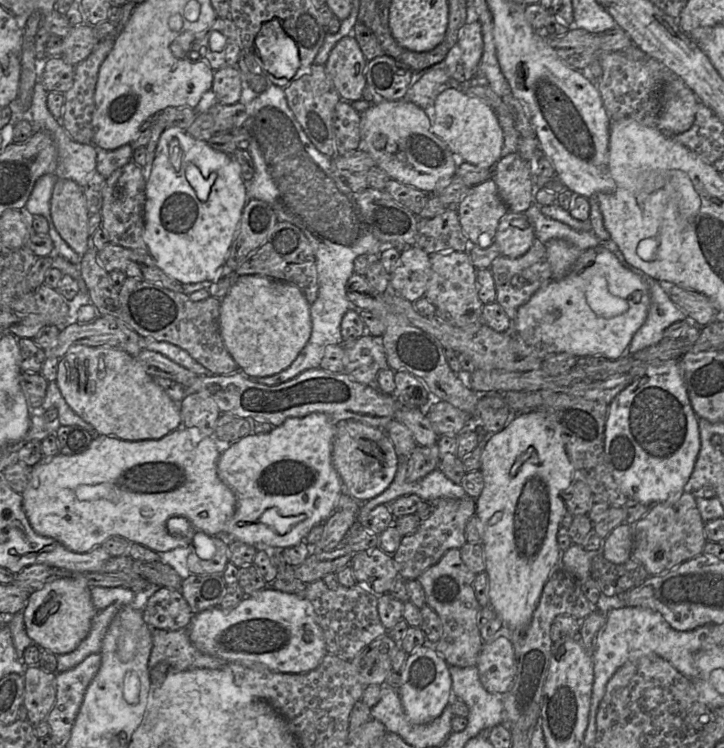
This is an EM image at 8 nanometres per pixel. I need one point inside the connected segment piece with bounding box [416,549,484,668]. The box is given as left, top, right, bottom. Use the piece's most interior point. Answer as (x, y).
(448, 585)

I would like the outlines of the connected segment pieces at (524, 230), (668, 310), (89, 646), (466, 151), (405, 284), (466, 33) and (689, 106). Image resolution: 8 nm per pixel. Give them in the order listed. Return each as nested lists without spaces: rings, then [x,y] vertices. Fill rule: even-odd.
[[[508,210],[500,219],[495,242],[500,255],[517,258],[531,247],[535,239],[534,227],[524,212]]]
[[[637,268],[631,269],[645,280],[650,293],[648,316],[628,347],[628,353],[632,355],[662,341],[664,330],[671,324],[686,319],[687,315],[672,302],[659,281]]]
[[[91,587],[91,598],[95,609],[95,615],[91,622],[89,634],[81,641],[72,652],[57,655],[56,673],[68,671],[85,658],[94,653],[99,653],[103,638],[109,624],[124,606],[136,606],[140,601],[140,595],[125,587]]]
[[[447,88],[434,102],[435,122],[432,132],[440,138],[459,161],[483,168],[494,168],[502,157],[503,131],[494,111],[481,99],[469,96],[458,88]]]
[[[407,246],[389,277],[390,290],[413,303],[425,295],[430,277],[430,255],[416,246]]]
[[[477,20],[467,23],[459,31],[457,43],[450,49],[444,63],[449,68],[449,77],[454,68],[463,65],[465,81],[472,79],[478,72],[483,54],[482,26]]]
[[[673,77],[664,84],[661,101],[657,127],[667,136],[686,132],[692,127],[700,101],[680,77]]]

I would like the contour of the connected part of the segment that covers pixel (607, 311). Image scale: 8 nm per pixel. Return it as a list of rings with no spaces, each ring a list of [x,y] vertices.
[[[595,275],[591,278],[586,286],[585,297],[590,308],[597,315],[605,318],[619,315],[628,309],[625,299],[609,293],[607,281],[603,275]]]

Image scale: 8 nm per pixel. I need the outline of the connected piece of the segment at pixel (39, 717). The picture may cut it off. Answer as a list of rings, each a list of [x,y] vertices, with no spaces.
[[[28,666],[23,674],[24,700],[23,706],[27,710],[27,719],[32,725],[46,721],[56,701],[56,680],[53,673],[49,673],[37,666]]]

